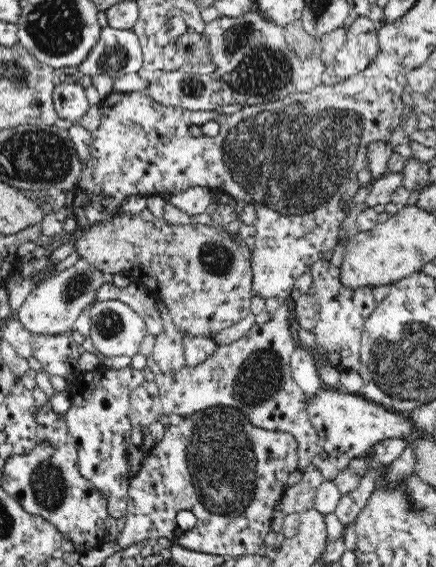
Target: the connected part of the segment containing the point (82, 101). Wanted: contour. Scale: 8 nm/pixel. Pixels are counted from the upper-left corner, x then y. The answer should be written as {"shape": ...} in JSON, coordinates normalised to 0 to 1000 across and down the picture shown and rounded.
{"shape":[[[149,145],[133,148],[122,159],[124,187],[138,208],[151,208],[174,217],[206,189],[197,175],[193,152],[181,145]]]}

